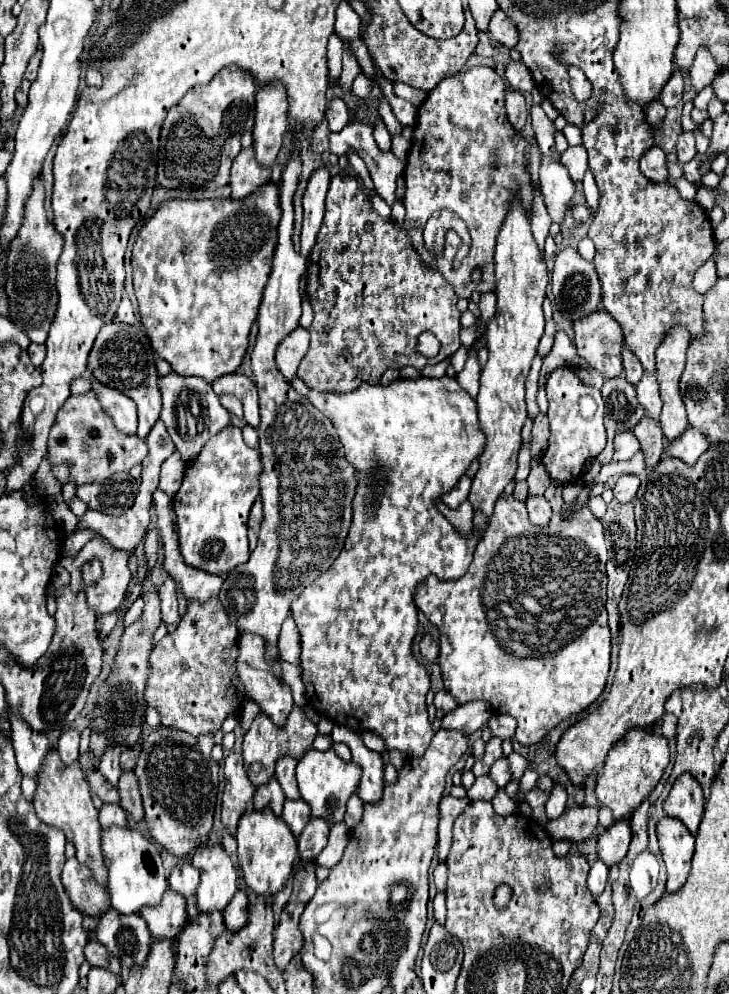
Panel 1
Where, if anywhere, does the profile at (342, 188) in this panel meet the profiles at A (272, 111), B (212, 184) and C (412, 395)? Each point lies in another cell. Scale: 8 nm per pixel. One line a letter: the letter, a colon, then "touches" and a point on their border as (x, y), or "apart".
A: apart
B: apart
C: touches (343, 391)

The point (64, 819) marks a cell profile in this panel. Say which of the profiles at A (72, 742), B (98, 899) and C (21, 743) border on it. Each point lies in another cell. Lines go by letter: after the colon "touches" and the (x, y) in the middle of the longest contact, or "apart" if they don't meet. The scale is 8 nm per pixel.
A: touches (60, 758)
B: touches (85, 865)
C: touches (42, 765)

